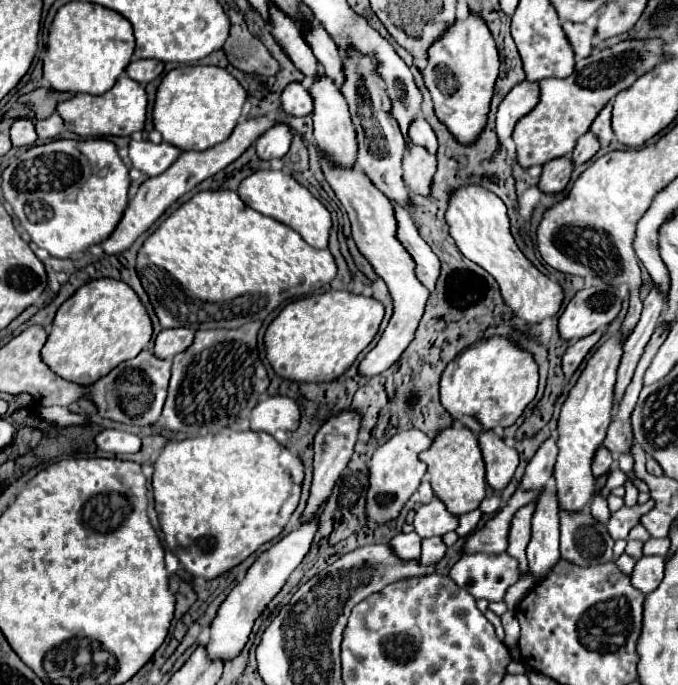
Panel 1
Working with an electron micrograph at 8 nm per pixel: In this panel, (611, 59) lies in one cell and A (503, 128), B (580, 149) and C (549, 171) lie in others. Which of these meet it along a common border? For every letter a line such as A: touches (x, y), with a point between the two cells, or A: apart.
A: touches (527, 112)
B: touches (578, 139)
C: touches (553, 158)

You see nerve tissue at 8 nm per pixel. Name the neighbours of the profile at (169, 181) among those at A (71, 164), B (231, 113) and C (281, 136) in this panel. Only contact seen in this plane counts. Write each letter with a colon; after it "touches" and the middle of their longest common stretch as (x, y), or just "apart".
A: touches (118, 221)
B: touches (215, 144)
C: touches (264, 131)

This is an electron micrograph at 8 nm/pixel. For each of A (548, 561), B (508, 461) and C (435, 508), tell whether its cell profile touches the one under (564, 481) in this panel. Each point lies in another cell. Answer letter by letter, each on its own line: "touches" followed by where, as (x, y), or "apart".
A: touches (557, 500)
B: apart
C: apart

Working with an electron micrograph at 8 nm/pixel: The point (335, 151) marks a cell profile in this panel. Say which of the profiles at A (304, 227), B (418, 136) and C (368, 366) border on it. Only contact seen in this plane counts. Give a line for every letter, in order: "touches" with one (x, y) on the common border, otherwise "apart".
A: apart
B: apart
C: touches (338, 166)

